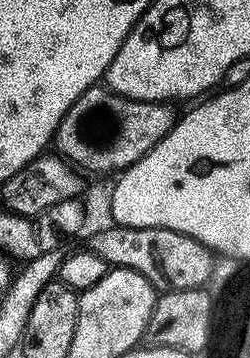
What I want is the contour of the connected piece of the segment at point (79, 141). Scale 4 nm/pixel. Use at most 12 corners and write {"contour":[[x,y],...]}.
{"contour":[[85,90],[53,141],[80,173],[133,167],[172,105]]}

